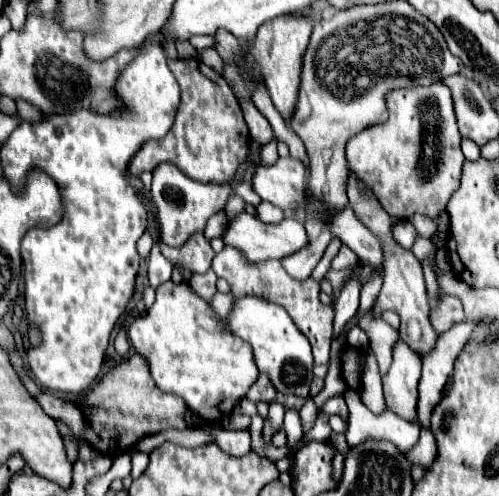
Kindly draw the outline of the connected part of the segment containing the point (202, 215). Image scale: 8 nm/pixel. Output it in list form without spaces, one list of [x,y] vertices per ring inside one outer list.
[[[160,164],[160,168],[156,168],[154,180],[152,180],[152,200],[156,204],[158,210],[158,222],[160,222],[160,240],[166,246],[180,246],[184,244],[194,232],[204,232],[206,222],[210,216],[214,216],[216,212],[220,212],[228,200],[230,192],[236,192],[246,204],[260,204],[260,196],[256,196],[256,192],[252,192],[252,186],[248,184],[248,180],[252,178],[252,168],[246,172],[244,180],[240,184],[228,184],[228,188],[216,188],[216,184],[200,184],[196,180],[188,180],[188,176],[184,176],[184,172],[180,172],[178,168],[172,168],[172,164]]]

